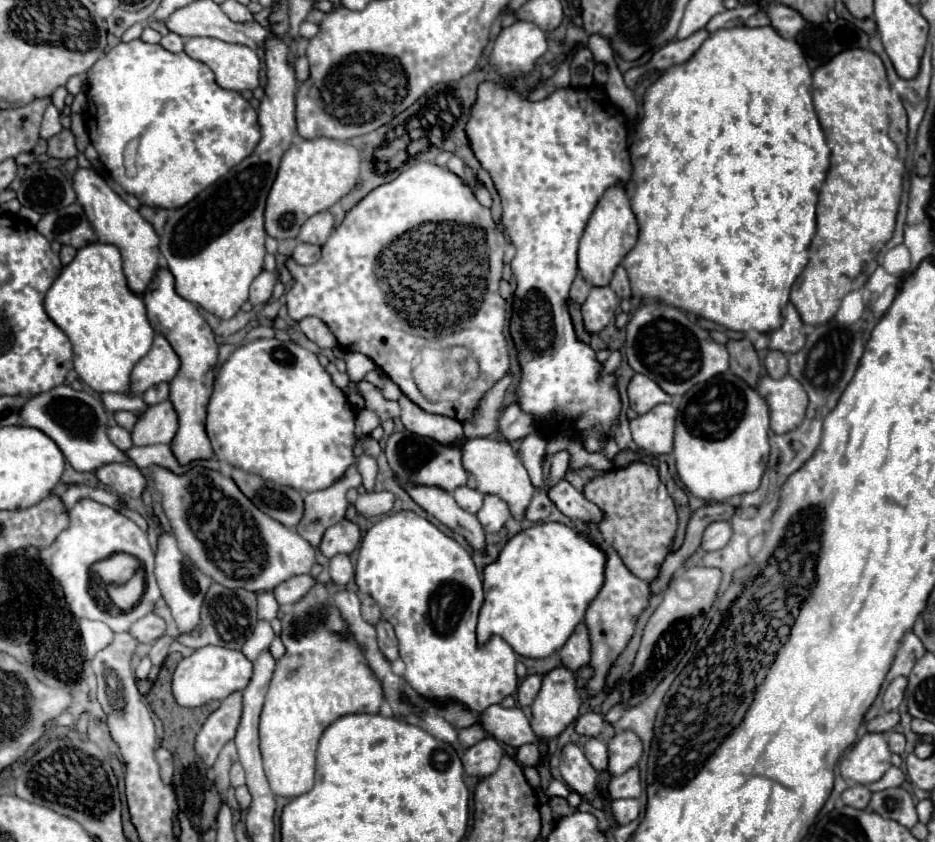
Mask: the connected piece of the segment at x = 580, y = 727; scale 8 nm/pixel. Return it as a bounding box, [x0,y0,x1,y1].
[575,712,615,738]

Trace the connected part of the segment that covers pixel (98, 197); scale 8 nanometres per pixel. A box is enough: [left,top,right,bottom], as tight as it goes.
[73,168,161,296]

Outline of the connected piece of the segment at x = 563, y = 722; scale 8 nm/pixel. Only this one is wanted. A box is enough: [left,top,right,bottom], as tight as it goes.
[531,664,581,738]

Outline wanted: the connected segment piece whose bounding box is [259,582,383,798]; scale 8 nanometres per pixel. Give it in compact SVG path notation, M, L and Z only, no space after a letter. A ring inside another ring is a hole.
M315 582L315 586L307 592L307 596L305 596L303 600L295 602L295 604L287 610L287 614L281 618L281 626L283 626L283 630L281 630L279 638L281 638L281 642L283 642L283 646L285 646L285 654L277 660L277 666L275 666L275 672L273 672L273 678L271 678L269 692L267 692L267 696L265 696L265 706L263 706L261 724L259 724L259 738L261 738L263 768L265 768L265 776L267 776L269 784L271 784L271 790L273 790L277 796L295 798L295 796L305 794L305 792L309 792L309 790L313 788L315 750L317 750L317 742L319 742L319 736L323 734L323 730L325 730L331 722L335 722L337 718L341 718L341 716L345 716L345 714L357 714L357 712L359 712L359 714L375 714L375 712L379 712L379 706L381 706L381 702L383 702L383 690L381 690L381 682L377 680L377 676L373 674L373 670L371 670L369 664L365 662L365 650L363 650L363 646L359 646L359 644L355 642L353 636L351 636L351 640L343 640L343 636L339 636L339 632L343 632L343 628L347 628L347 632L349 632L349 626L347 626L347 622L343 620L343 616L341 616L339 608L337 608L337 604L335 604L335 600L333 600L333 594L331 594L331 590L329 590L327 584Z

